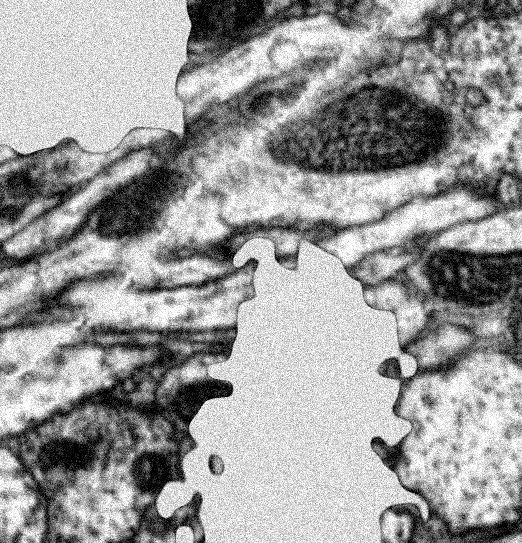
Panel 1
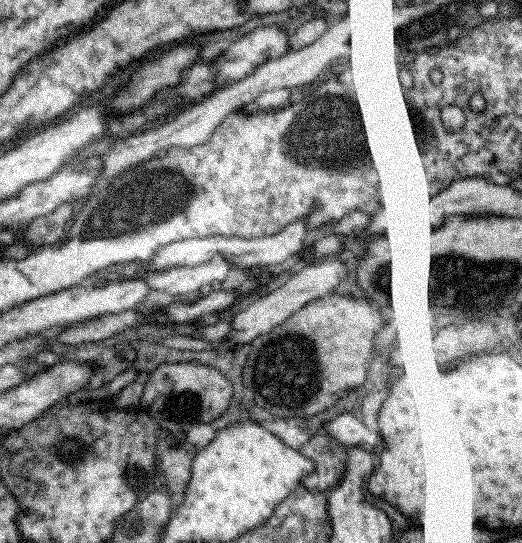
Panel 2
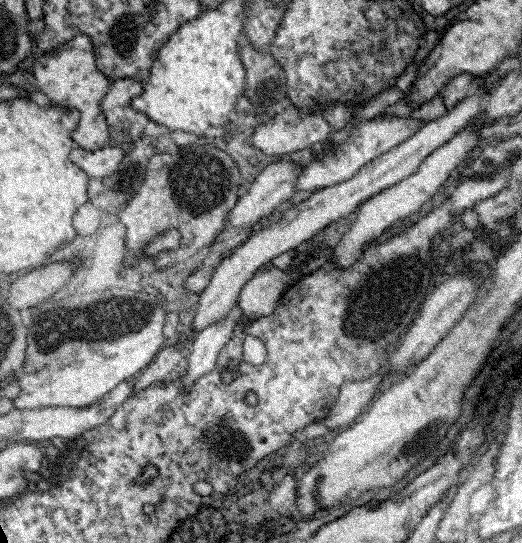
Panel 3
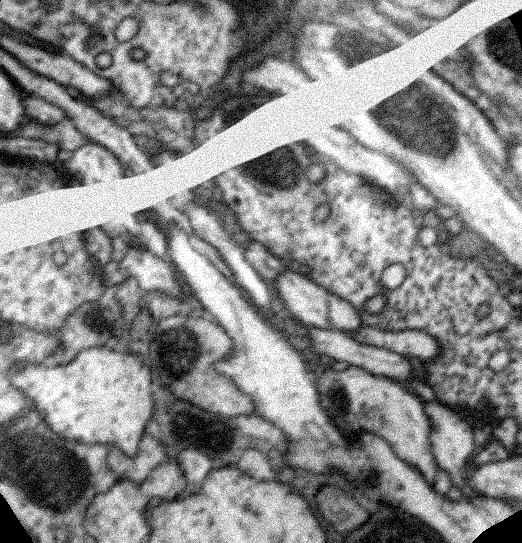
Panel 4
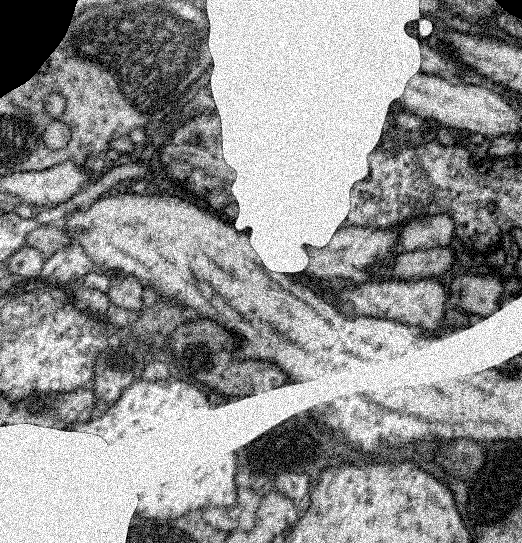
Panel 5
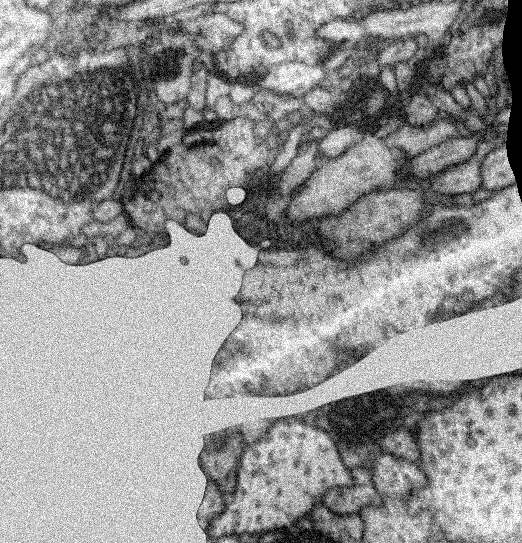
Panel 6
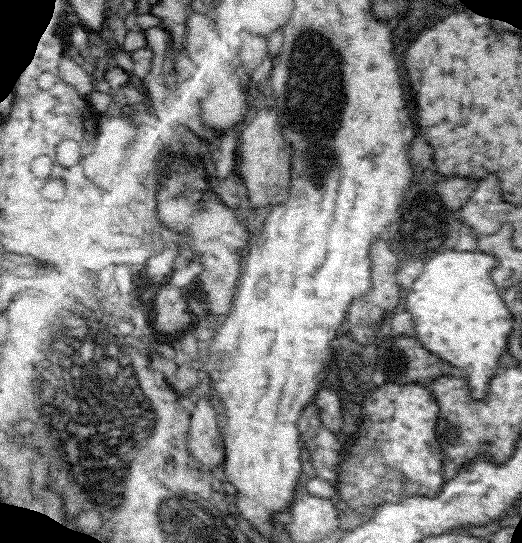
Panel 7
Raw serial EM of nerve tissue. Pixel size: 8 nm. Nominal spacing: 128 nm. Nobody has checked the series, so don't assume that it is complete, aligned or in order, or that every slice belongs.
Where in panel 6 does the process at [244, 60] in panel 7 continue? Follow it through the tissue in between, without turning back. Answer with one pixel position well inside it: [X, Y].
[462, 179]

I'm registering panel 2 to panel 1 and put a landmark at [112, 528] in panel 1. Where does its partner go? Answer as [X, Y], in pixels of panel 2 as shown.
[81, 537]

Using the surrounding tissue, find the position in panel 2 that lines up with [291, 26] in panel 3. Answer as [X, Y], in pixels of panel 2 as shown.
[128, 494]

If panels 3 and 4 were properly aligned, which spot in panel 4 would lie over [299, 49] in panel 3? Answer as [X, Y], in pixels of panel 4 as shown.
[44, 302]

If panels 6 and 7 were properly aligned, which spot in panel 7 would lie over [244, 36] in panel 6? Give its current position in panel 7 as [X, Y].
[46, 212]

